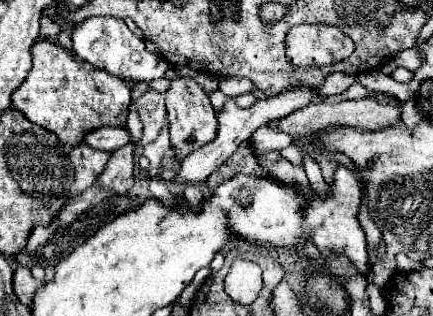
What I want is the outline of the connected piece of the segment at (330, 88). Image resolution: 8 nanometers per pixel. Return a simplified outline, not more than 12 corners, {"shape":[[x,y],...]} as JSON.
{"shape":[[332,73],[318,87],[318,95],[344,93],[356,83],[356,75]]}

